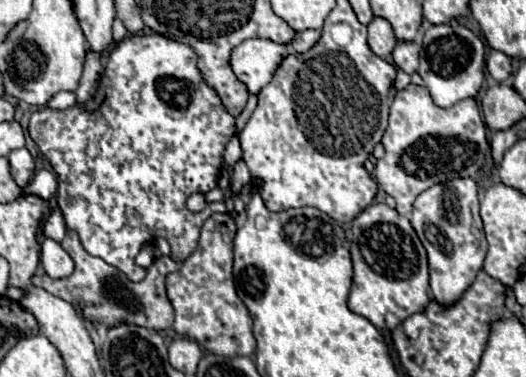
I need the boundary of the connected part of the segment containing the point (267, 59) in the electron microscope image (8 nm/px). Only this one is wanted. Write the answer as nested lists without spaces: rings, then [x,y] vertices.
[[[253,38],[241,42],[233,52],[231,52],[231,70],[237,76],[241,84],[245,84],[249,94],[259,94],[267,82],[271,82],[271,74],[275,72],[275,66],[285,56],[285,46],[263,40],[263,38]]]

